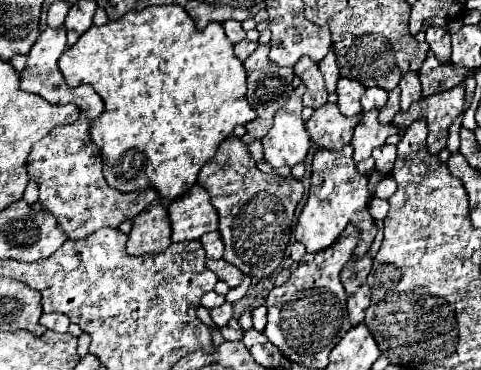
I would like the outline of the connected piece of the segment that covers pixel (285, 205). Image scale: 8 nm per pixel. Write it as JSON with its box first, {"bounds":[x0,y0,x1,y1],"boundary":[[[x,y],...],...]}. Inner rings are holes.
{"bounds":[199,135,305,279],"boundary":[[[231,135],[221,143],[215,159],[201,169],[199,185],[207,189],[219,215],[219,233],[225,243],[223,259],[249,277],[263,279],[273,275],[273,271],[281,267],[289,245],[293,213],[305,191],[303,183],[293,177],[259,171],[249,147]]]}

